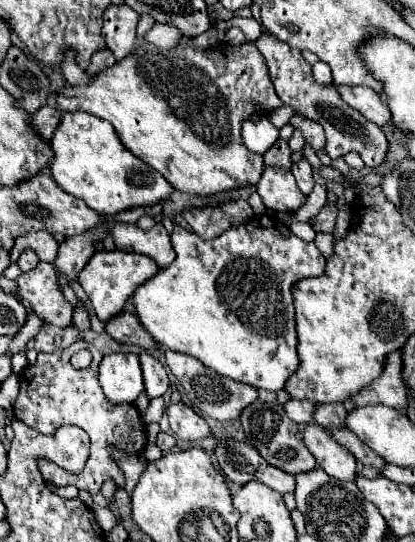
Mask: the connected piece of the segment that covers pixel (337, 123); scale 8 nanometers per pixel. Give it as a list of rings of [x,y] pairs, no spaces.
[[[265,33],[255,41],[257,49],[261,51],[261,55],[265,57],[267,65],[269,65],[269,73],[271,79],[275,83],[275,91],[279,95],[279,99],[293,107],[299,115],[313,119],[317,123],[323,125],[325,135],[327,135],[327,145],[325,151],[331,159],[335,157],[343,157],[349,151],[355,151],[361,155],[365,167],[373,169],[379,167],[389,151],[389,141],[383,133],[383,129],[371,121],[367,121],[357,109],[349,107],[337,93],[337,89],[333,85],[319,85],[315,79],[311,81],[311,65],[303,59],[299,49],[289,47],[287,43],[281,43],[277,39],[273,39],[273,35]]]

